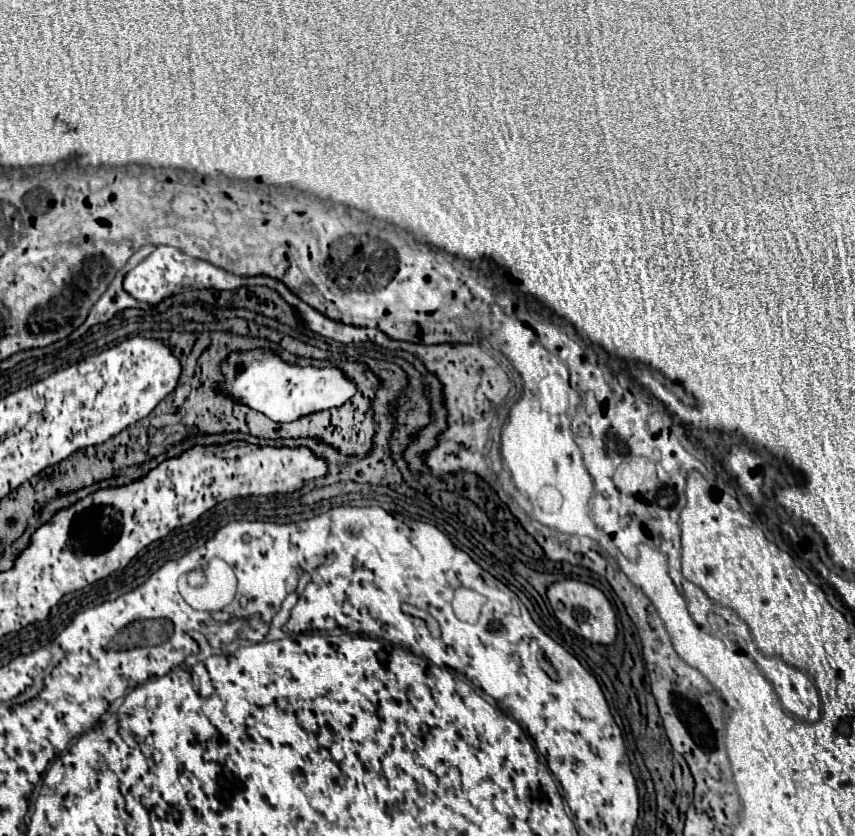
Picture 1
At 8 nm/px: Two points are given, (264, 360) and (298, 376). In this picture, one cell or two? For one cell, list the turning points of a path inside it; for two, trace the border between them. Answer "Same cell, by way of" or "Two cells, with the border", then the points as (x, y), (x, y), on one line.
Same cell, by way of (281, 366)

